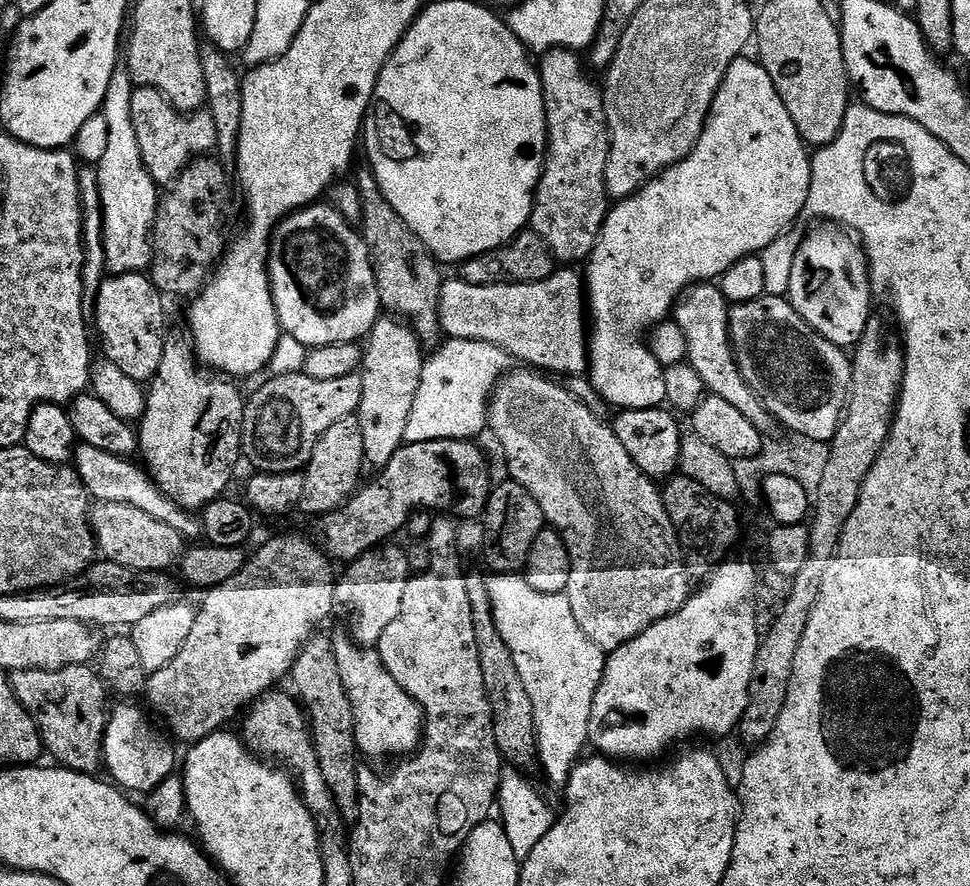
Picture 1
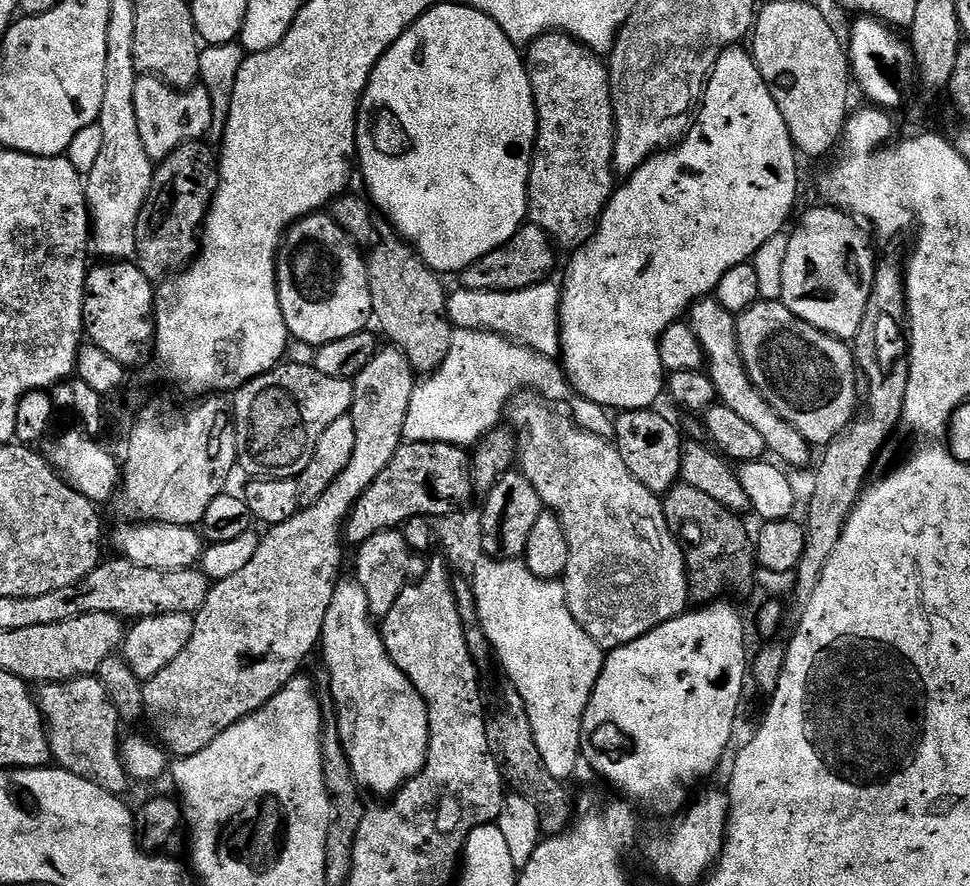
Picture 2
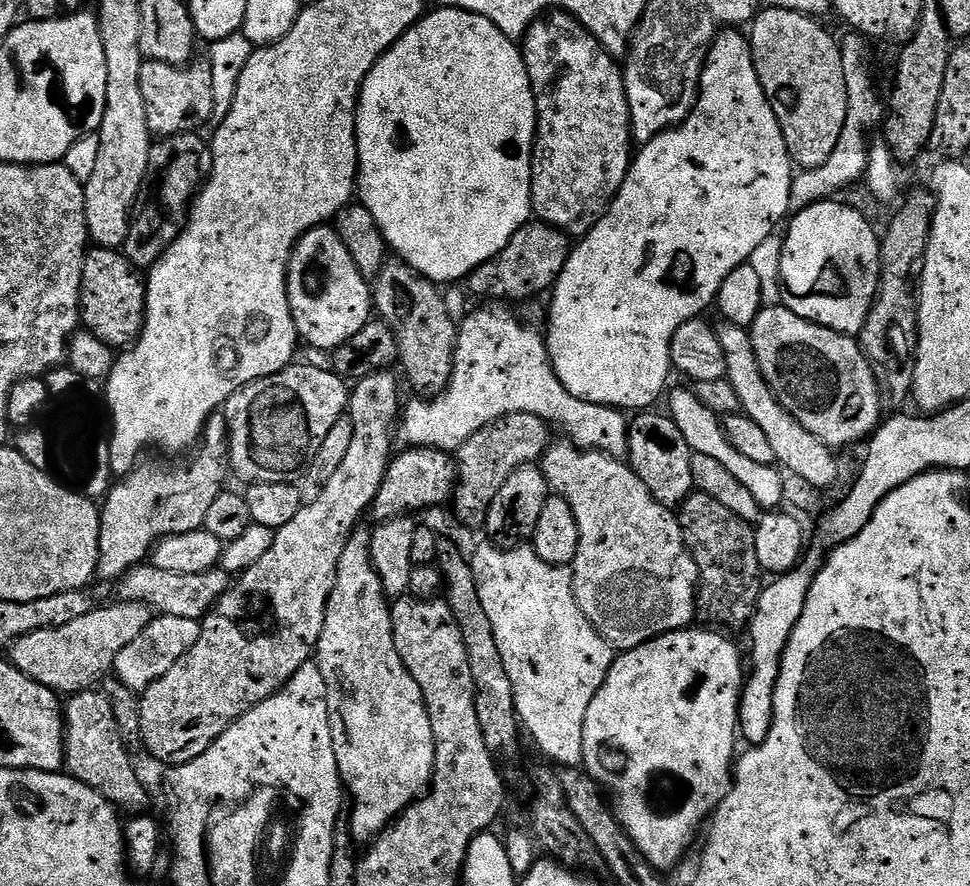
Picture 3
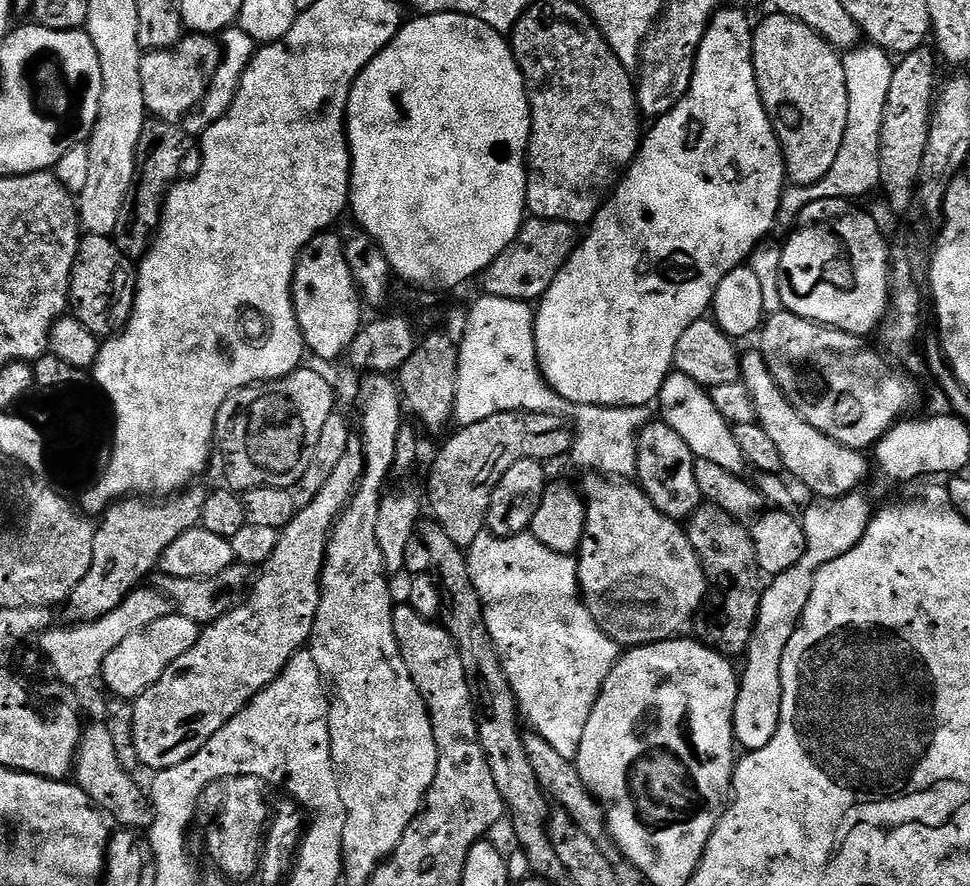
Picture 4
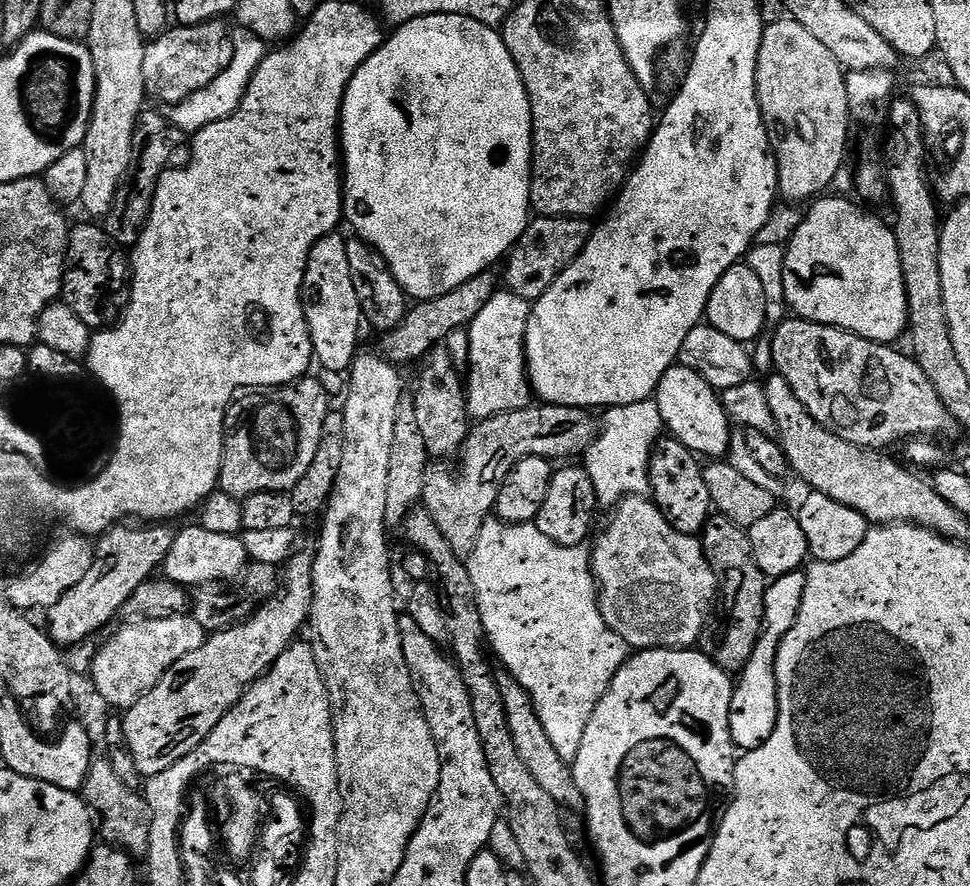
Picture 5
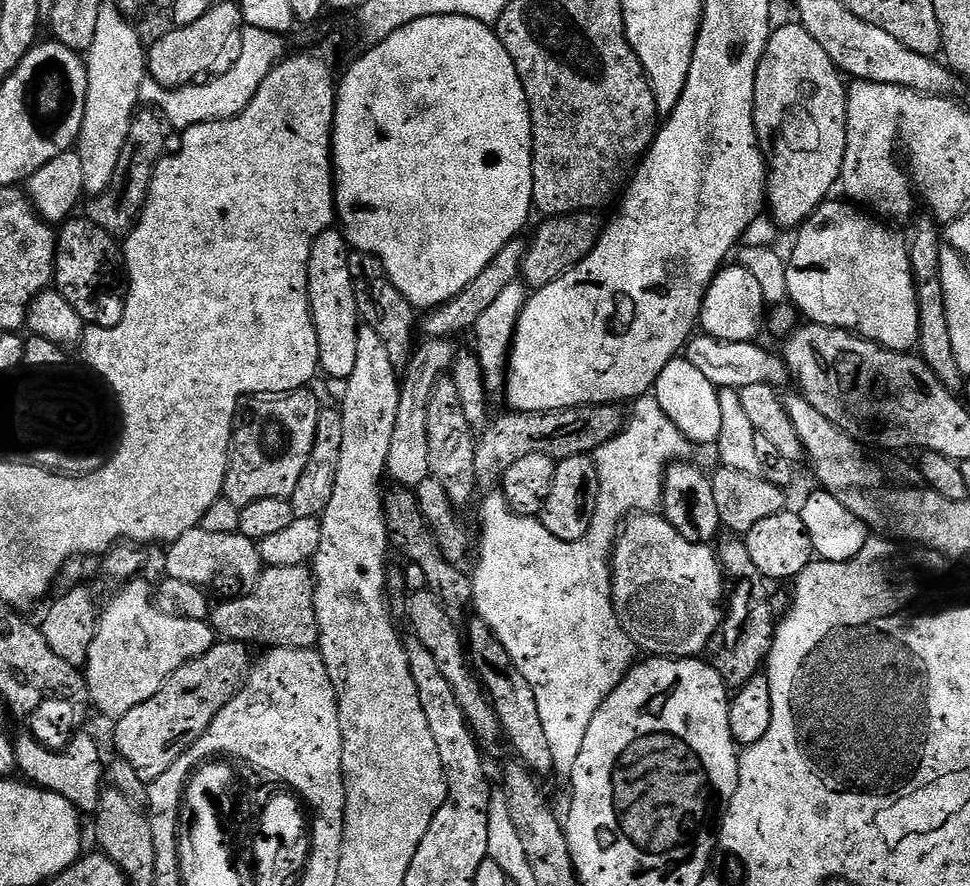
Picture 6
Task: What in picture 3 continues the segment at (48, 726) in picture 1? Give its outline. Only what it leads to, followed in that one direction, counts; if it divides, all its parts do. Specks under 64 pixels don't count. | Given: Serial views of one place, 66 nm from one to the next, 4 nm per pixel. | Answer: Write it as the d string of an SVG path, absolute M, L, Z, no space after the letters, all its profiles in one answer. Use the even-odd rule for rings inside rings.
M100 690L77 692L69 700L72 701L69 704L67 701L62 708L67 775L102 794L121 813L147 813L148 788L140 781L140 776L132 765L134 756L124 745L124 739L118 730L118 718L114 718L112 700Z

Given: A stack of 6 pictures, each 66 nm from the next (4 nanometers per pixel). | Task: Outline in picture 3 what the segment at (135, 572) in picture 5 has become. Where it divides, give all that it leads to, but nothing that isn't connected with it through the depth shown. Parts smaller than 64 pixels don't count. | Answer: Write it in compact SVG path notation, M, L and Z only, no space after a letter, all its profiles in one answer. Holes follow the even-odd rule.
M217 414L208 419L202 443L192 455L184 458L189 460L184 460L181 464L159 464L156 460L150 461L149 464L137 463L127 476L109 488L100 508L100 553L96 567L96 576L99 579L119 582L129 570L145 563L151 557L152 549L160 541L174 534L190 534L203 529L210 505L214 503L214 498L218 498L220 492L225 491L227 484L224 483L227 482L228 476L230 480L228 424L223 415Z

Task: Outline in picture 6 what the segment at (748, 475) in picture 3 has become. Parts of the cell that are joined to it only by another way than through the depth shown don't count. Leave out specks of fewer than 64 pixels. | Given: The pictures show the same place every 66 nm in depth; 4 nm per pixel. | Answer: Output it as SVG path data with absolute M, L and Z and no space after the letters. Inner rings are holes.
M677 358L666 362L662 366L662 372L656 379L654 389L654 403L662 406L662 414L682 430L682 434L688 440L689 445L708 444L715 445L719 436L721 425L721 413L719 406L719 396L716 385L710 382L710 378L705 378L693 364L686 358Z

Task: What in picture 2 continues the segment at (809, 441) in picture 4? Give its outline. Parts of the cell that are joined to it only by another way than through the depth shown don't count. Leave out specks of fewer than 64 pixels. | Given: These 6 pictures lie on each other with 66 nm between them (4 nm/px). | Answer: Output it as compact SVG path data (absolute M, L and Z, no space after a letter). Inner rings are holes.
M714 298L696 301L690 309L691 316L690 327L704 351L706 374L714 382L719 403L730 406L730 410L734 410L734 414L739 414L761 436L762 442L766 442L768 452L771 455L776 455L777 457L773 457L781 465L787 466L789 469L806 467L813 452L808 440L802 438L802 434L798 434L798 430L794 430L794 426L790 422L786 422L786 418L778 415L764 401L762 394L754 386L754 382L750 382L750 374L746 370L746 366L742 362L742 354L738 350L736 316Z

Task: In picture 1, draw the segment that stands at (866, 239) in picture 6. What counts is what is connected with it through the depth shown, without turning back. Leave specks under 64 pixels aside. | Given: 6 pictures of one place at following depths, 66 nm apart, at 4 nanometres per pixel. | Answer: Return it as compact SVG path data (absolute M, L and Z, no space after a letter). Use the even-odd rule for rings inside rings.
M816 226L805 240L799 241L790 270L787 299L822 338L842 349L851 349L862 338L868 319L874 315L872 281L868 279L867 257L861 245L839 227Z

